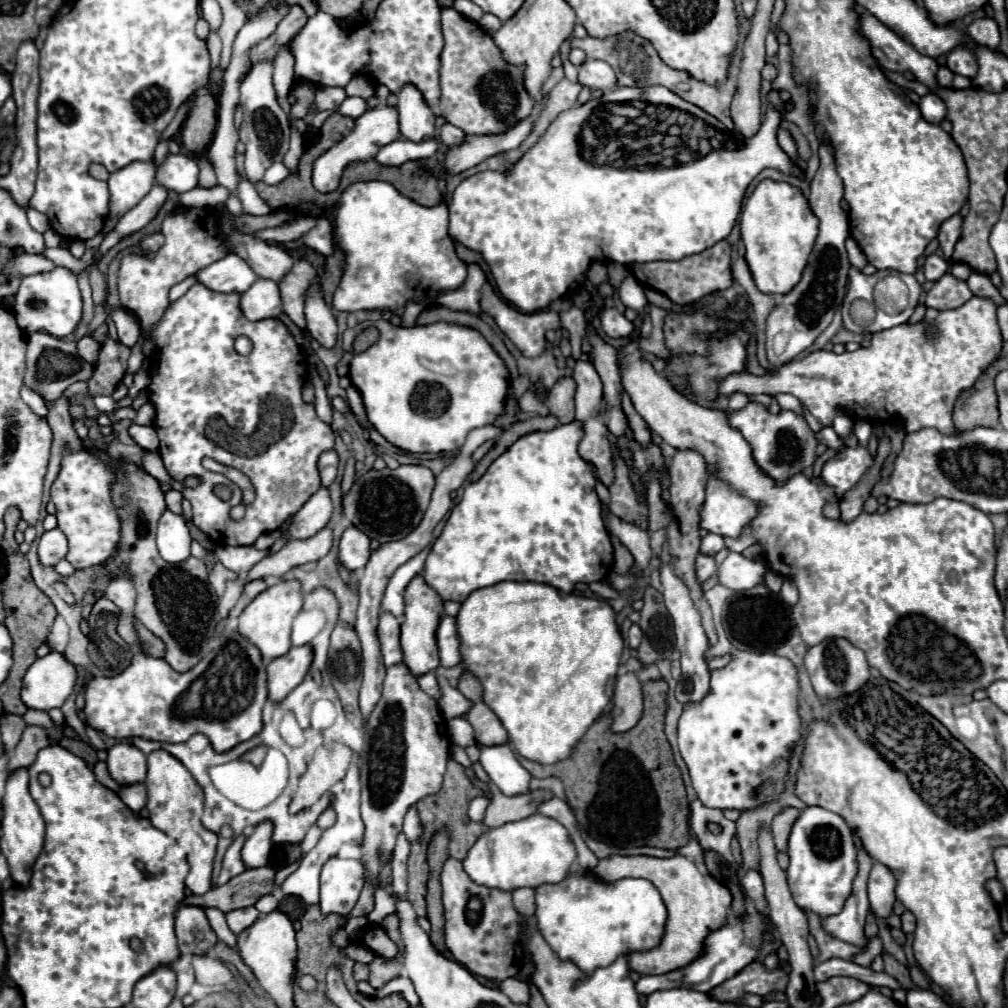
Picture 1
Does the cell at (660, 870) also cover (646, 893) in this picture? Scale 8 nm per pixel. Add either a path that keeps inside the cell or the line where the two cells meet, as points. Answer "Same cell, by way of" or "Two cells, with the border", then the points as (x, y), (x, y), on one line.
Two cells, with the border (594, 878), (607, 883), (617, 882), (624, 878), (643, 878), (654, 884), (658, 892), (660, 892), (667, 910), (664, 933), (660, 943), (655, 947)

